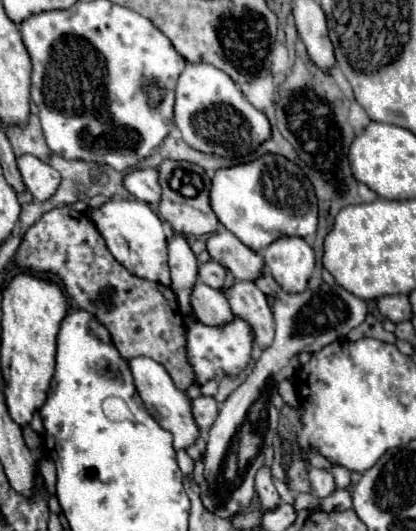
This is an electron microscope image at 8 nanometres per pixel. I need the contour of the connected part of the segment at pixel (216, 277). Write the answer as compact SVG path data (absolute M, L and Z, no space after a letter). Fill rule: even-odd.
M208 260L208 262L198 266L198 280L212 286L212 288L222 288L224 276L226 276L224 268L214 260Z

